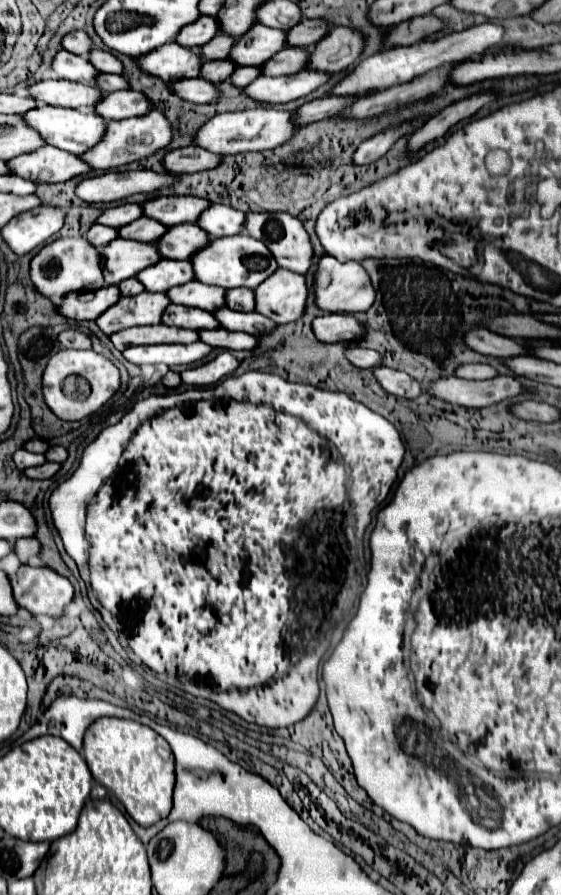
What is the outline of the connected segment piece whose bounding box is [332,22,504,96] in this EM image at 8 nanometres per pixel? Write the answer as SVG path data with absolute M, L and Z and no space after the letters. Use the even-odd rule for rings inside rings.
M486 22L486 24L480 24L480 26L472 26L472 28L464 30L464 32L452 32L452 34L440 36L434 42L432 40L422 40L422 42L416 42L412 46L394 46L390 50L384 50L384 52L380 52L376 56L370 56L370 58L358 62L354 66L354 70L346 78L342 78L342 82L336 84L332 94L334 96L338 96L338 94L360 94L362 90L386 90L386 88L390 88L394 84L410 82L412 78L422 76L428 70L438 68L442 64L462 62L466 58L468 60L478 58L484 52L494 50L498 46L498 42L502 40L502 36L504 36L502 26Z

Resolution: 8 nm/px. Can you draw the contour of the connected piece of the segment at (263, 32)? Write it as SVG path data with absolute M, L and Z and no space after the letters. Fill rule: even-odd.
M258 24L254 26L254 30L248 30L238 40L238 46L234 46L230 58L234 58L238 66L250 66L250 64L260 66L286 46L288 46L288 34L284 30Z

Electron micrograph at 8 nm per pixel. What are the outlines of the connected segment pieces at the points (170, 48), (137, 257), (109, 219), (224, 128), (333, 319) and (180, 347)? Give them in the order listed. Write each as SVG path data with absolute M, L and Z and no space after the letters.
M176 42L160 46L154 54L140 56L140 66L166 82L178 82L184 78L198 78L204 58L198 48L186 48Z
M118 238L110 242L110 246L106 246L102 260L106 282L118 284L126 278L136 276L140 270L160 262L162 254L158 252L158 246L154 242Z
M120 204L120 206L104 210L104 214L98 218L98 222L112 226L112 228L122 228L142 216L144 216L144 212L142 212L140 204Z
M254 108L254 110L242 110L242 112L226 112L216 114L212 120L208 120L196 136L198 146L206 146L208 150L214 150L218 154L238 154L248 150L272 150L282 144L286 144L302 126L294 124L292 112L288 110L276 110L276 108Z
M326 314L314 320L314 334L318 340L334 344L334 342L358 342L366 328L358 318L350 318L350 314Z
M206 342L194 344L154 344L154 346L130 346L122 354L126 360L142 364L166 364L166 366L188 366L206 358L214 348Z

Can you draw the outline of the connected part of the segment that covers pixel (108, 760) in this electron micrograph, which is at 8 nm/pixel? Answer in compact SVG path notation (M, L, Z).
M100 718L86 730L84 758L94 780L106 786L140 826L152 826L170 814L176 784L174 754L170 744L152 728L134 720Z

